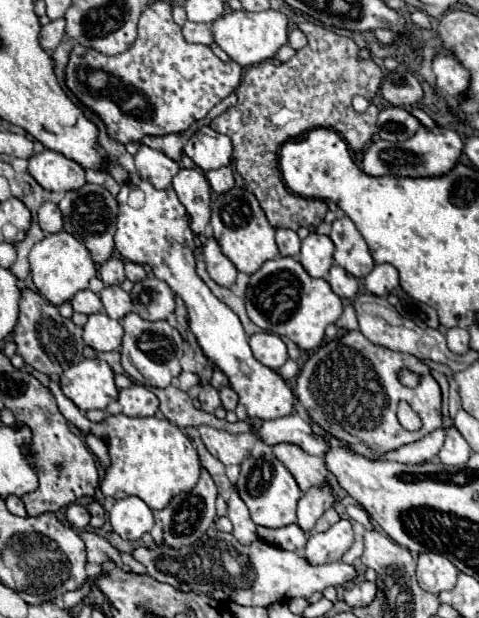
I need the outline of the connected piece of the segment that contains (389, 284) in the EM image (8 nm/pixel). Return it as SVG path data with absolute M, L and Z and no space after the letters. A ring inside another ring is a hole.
M376 265L364 281L366 289L378 297L388 297L398 287L398 271L392 265Z

